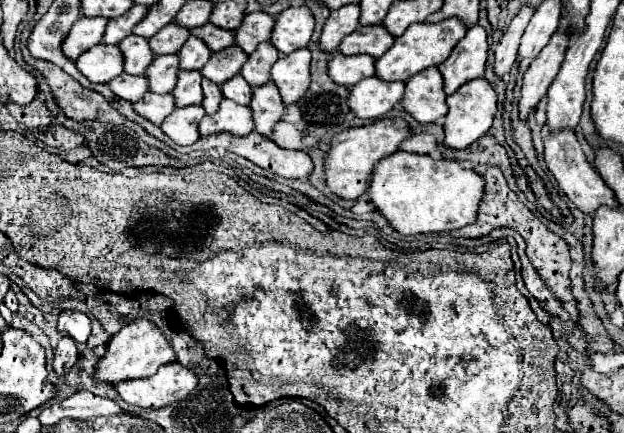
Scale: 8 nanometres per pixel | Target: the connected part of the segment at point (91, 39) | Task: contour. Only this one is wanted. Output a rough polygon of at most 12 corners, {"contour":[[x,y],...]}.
{"contour":[[78,18],[62,40],[62,54],[76,60],[100,44],[106,18]]}

